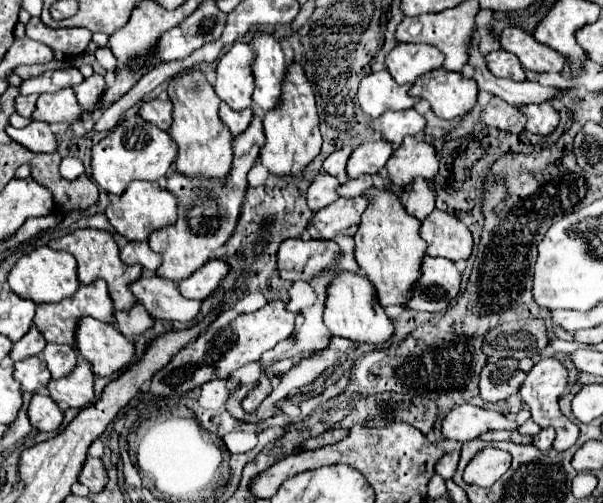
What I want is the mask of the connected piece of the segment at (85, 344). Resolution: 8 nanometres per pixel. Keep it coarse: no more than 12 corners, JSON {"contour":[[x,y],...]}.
{"contour":[[83,318],[77,350],[97,376],[121,374],[135,344],[111,324]]}

